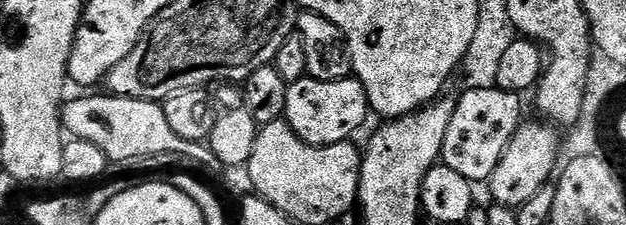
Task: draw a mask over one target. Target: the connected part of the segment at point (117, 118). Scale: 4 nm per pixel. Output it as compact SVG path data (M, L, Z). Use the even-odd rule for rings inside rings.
M112 93L105 95L93 95L90 99L73 99L64 104L63 107L63 127L66 132L74 139L82 139L98 149L103 149L103 153L109 159L110 164L115 162L127 162L132 164L136 161L142 161L150 157L164 157L167 154L179 154L186 160L194 159L203 166L214 166L215 160L213 150L205 143L196 143L187 141L167 125L164 106L160 102L151 99L132 99Z

